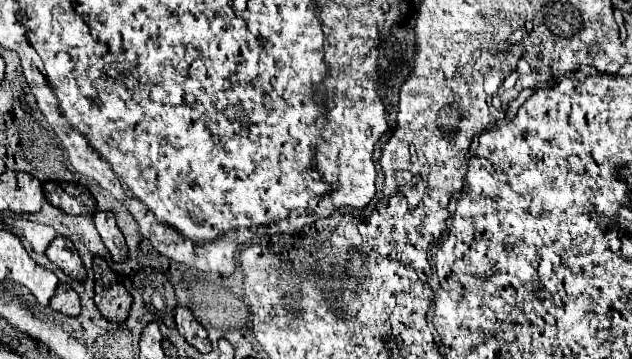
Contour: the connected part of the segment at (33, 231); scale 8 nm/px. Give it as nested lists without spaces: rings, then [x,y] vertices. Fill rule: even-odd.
[[[24,222],[24,238],[32,244],[34,252],[42,254],[54,238],[54,228],[36,222]]]

